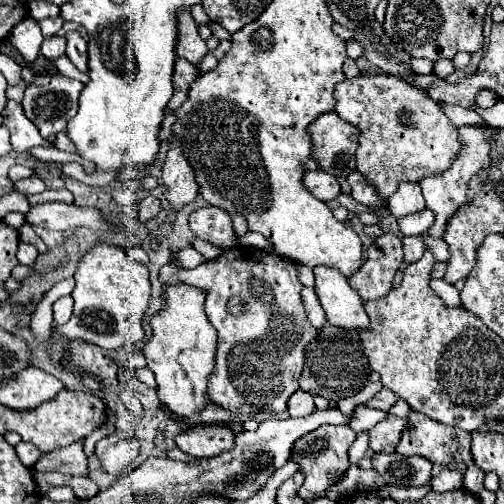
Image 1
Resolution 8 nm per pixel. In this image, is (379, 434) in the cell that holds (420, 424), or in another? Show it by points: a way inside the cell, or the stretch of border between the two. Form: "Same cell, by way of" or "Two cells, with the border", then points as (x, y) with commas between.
Two cells, with the border (395, 452), (395, 448), (398, 446), (398, 443), (400, 443), (402, 433), (408, 426), (408, 416)

